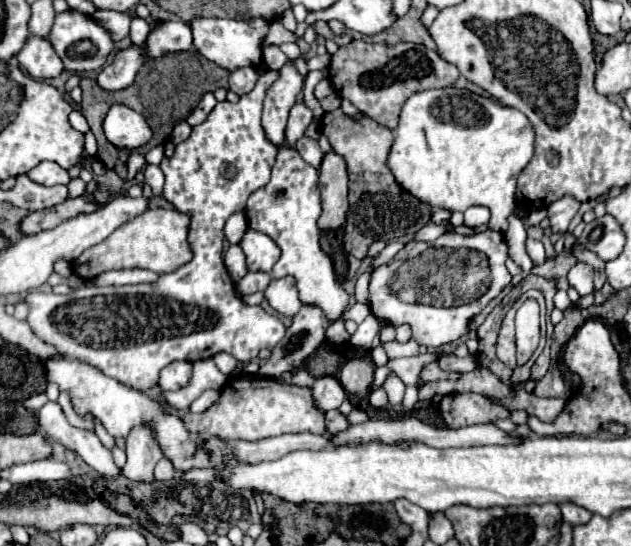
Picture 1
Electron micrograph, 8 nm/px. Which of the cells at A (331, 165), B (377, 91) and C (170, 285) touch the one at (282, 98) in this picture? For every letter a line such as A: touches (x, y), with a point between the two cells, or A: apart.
A: apart
B: apart
C: touches (261, 115)

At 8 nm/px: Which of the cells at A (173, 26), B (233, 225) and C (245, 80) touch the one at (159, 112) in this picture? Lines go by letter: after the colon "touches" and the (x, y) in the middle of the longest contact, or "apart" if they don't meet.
A: touches (170, 52)
B: apart
C: touches (227, 79)

